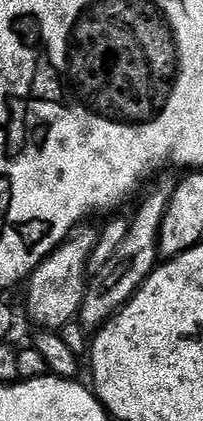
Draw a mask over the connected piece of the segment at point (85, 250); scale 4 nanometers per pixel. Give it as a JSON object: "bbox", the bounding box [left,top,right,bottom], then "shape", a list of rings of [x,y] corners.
{"bbox":[26,226,100,333],"shape":[[[83,226],[54,248],[36,266],[26,281],[27,316],[44,332],[62,333],[63,327],[78,317],[81,304],[87,294],[91,252],[97,246],[100,233]]]}

